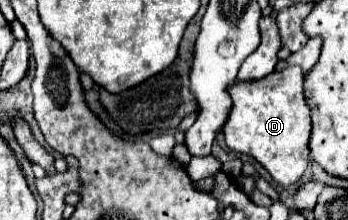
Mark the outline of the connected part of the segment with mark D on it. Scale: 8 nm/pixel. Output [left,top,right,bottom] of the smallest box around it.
[223,67,311,187]

